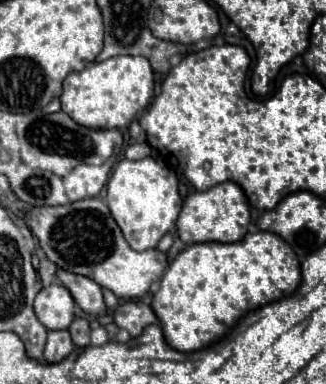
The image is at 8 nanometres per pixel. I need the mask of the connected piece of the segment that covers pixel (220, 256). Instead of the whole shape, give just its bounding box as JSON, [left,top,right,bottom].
[151,231,301,351]

